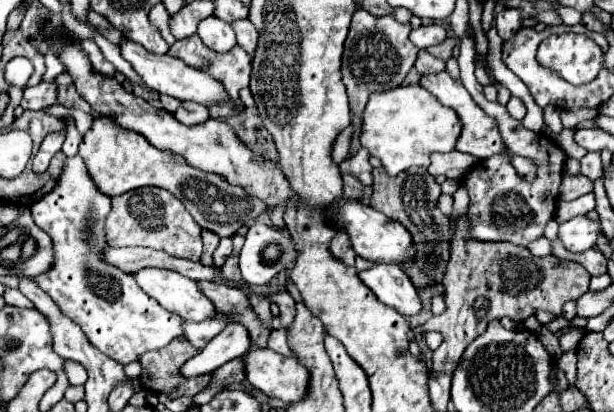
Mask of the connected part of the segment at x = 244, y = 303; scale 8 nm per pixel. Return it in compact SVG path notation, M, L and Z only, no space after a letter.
M198 281L198 287L214 303L216 311L230 313L238 323L242 323L250 331L250 337L256 343L256 347L260 349L266 347L266 339L272 329L260 325L258 317L250 309L246 295L238 287L226 283L214 283L214 281Z

